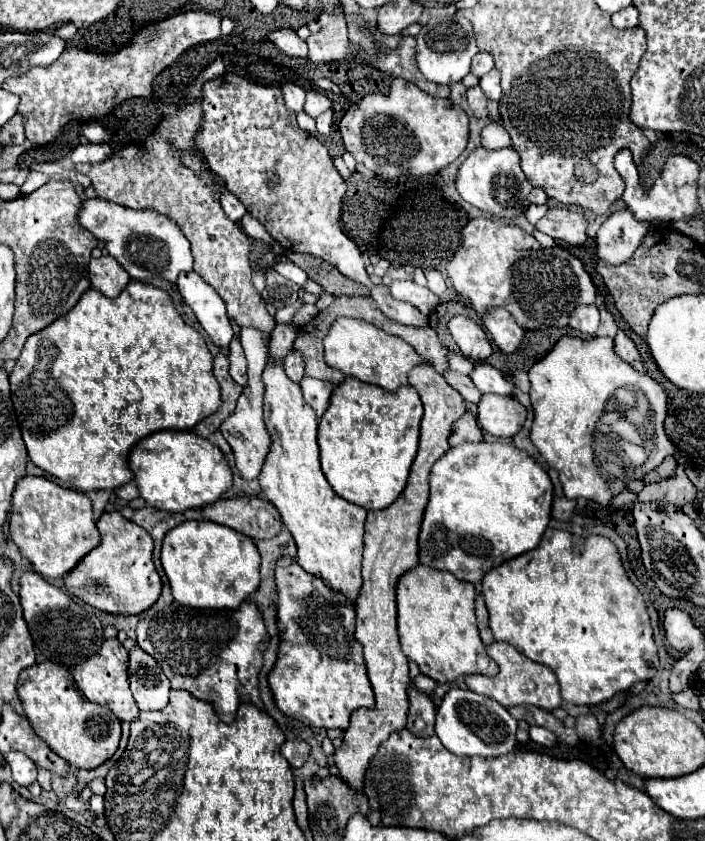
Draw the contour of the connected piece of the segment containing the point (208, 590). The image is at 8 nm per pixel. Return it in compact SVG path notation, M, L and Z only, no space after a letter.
M188 520L172 528L164 536L160 560L172 596L190 608L238 608L260 584L260 554L252 538L210 520Z

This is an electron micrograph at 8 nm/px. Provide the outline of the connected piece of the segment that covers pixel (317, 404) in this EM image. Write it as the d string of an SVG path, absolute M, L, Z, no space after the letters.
M304 376L299 384L302 388L304 400L314 408L316 418L322 418L322 414L328 408L334 384L322 382L322 380L316 380L316 378L308 376Z

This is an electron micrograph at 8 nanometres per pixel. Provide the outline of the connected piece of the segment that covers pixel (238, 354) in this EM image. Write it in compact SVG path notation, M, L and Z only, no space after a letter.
M234 336L232 342L230 342L230 374L232 378L244 386L246 384L246 358L244 358L244 352L242 352L242 344L240 344L240 338Z

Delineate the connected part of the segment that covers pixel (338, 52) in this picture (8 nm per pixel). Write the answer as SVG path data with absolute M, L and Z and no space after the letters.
M320 14L318 24L320 24L320 32L310 34L306 40L308 60L312 60L314 64L346 60L346 50L350 50L350 40L344 18Z

